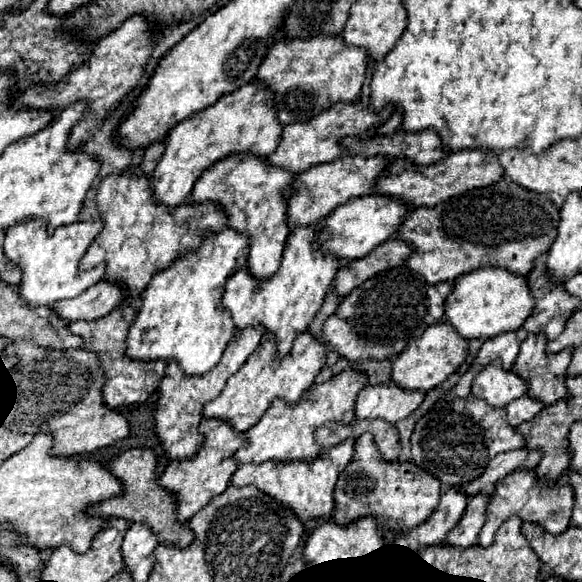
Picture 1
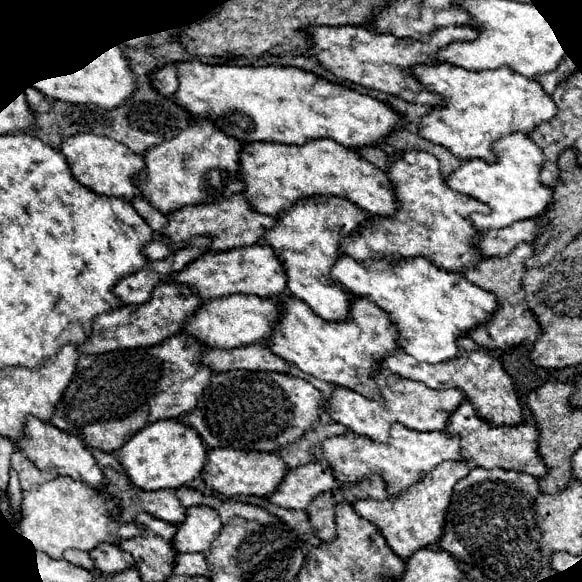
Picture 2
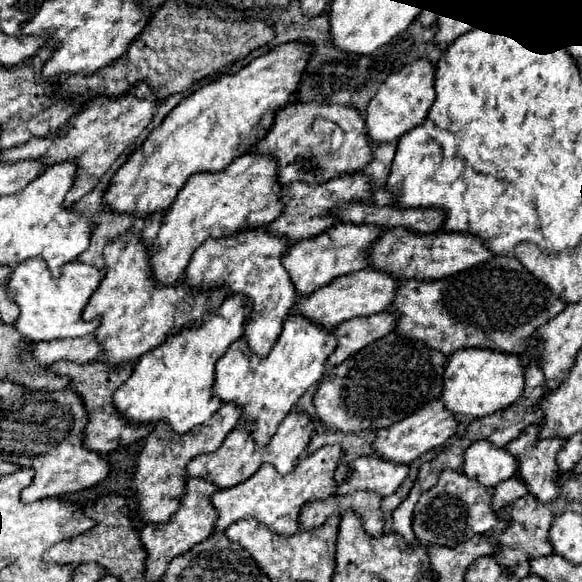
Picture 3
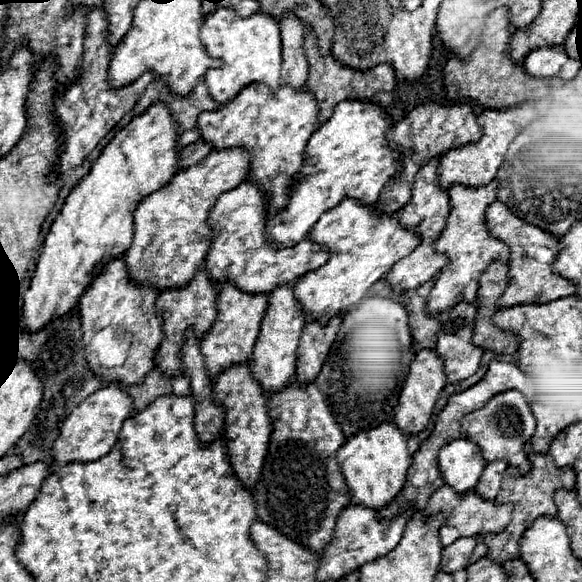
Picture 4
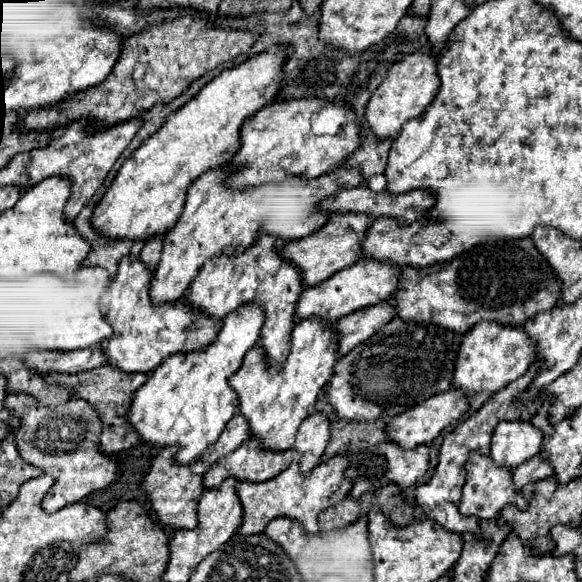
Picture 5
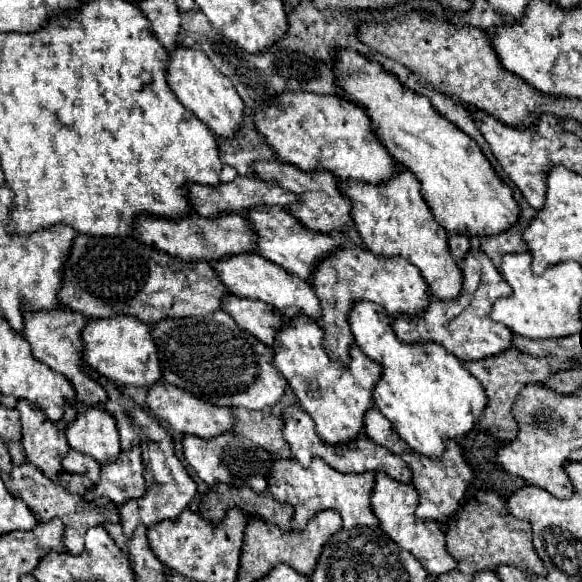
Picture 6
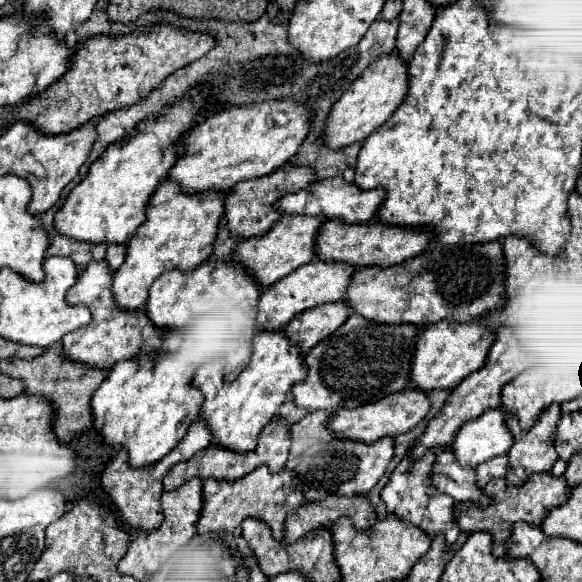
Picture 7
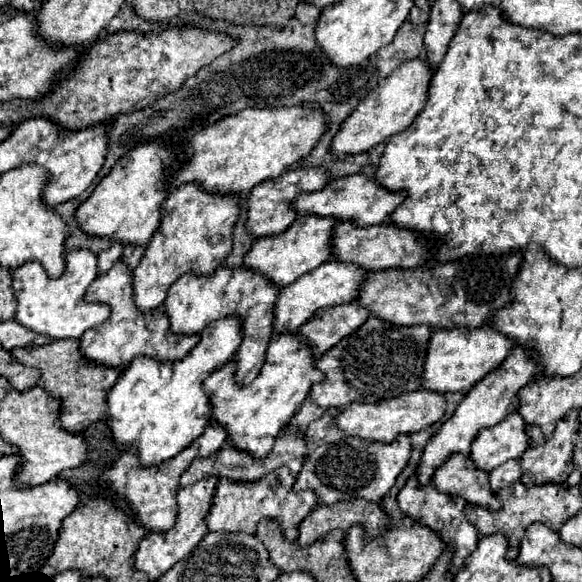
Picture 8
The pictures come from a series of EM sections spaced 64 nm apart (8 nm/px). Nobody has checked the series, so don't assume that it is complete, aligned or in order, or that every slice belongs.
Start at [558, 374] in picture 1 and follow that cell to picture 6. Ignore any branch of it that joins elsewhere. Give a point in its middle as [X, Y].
[44, 445]

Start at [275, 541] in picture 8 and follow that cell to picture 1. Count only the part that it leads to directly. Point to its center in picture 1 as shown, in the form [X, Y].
[308, 488]

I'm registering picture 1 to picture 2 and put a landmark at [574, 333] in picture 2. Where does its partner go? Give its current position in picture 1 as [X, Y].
[70, 428]

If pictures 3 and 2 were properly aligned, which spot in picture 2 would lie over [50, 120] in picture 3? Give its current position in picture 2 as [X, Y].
[431, 23]

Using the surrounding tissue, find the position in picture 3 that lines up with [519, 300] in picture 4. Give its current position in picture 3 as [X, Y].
[327, 548]

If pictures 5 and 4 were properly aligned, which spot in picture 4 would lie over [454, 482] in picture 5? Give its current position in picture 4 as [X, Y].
[491, 394]

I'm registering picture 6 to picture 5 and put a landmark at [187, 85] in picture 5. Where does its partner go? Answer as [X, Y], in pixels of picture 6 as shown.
[413, 69]

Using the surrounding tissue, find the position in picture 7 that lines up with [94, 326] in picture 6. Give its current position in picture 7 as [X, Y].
[487, 326]

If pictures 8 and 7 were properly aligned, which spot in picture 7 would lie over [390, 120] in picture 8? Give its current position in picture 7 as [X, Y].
[360, 124]

